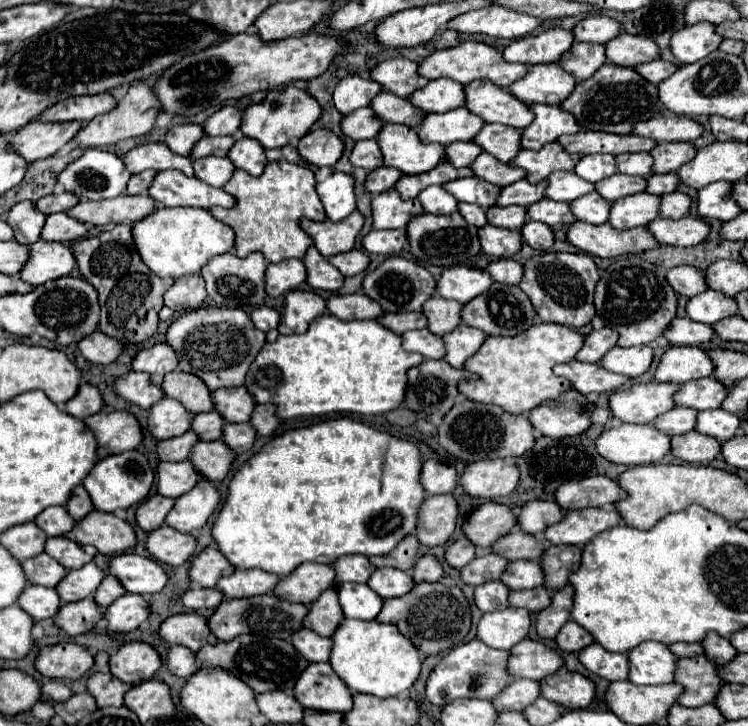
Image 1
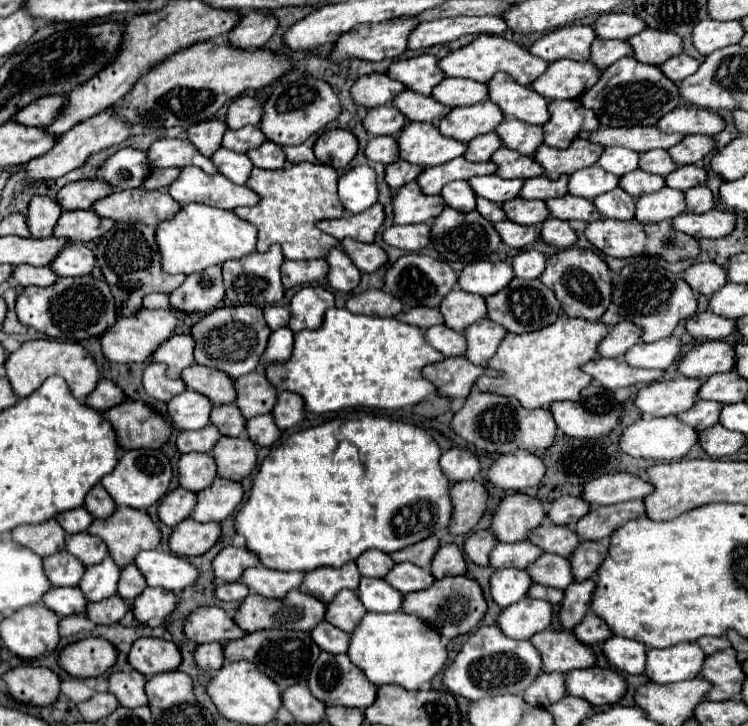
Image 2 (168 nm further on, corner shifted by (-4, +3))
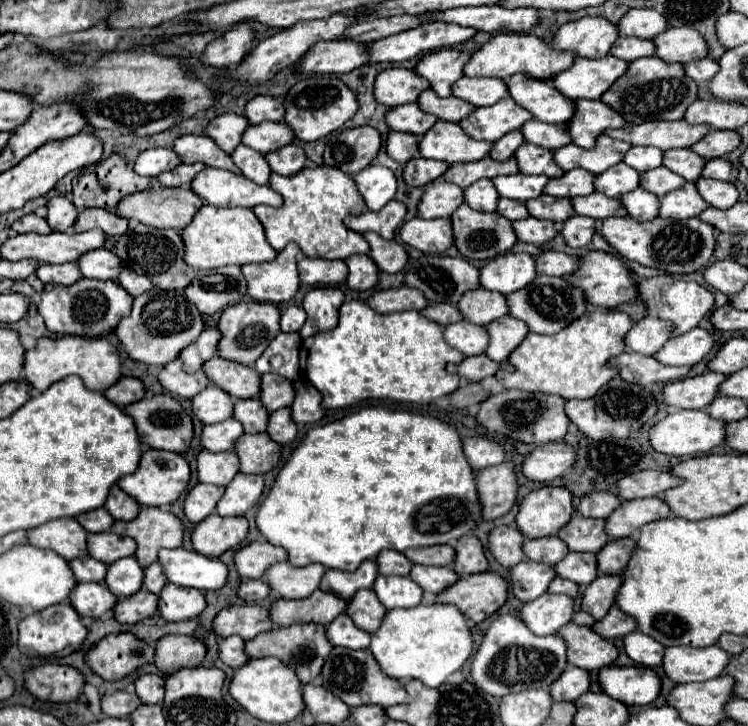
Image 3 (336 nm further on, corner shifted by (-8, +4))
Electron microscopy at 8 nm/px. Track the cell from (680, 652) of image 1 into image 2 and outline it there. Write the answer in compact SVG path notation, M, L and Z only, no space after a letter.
M719 636L719 638L699 638L699 642L697 642L699 646L703 646L703 652L705 654L715 654L715 652L721 652L721 650L727 650L729 646L731 646L731 642L727 640L727 638L723 638L723 636Z

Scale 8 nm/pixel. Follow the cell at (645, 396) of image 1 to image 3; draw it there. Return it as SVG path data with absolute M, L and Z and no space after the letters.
M701 373L677 379L663 387L663 403L679 409L705 409L717 395L717 387L725 377L721 373Z

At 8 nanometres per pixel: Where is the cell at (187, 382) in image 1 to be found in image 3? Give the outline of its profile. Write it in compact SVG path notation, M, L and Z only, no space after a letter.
M213 357L203 363L203 373L213 385L223 389L225 393L231 393L231 397L235 399L259 397L259 375L249 367L231 363L221 357Z

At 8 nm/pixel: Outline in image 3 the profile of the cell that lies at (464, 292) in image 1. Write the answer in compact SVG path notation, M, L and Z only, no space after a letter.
M503 253L479 271L479 283L483 289L499 291L503 295L513 293L535 279L535 263L527 253Z

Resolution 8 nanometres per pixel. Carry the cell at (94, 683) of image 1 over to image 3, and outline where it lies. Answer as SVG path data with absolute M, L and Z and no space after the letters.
M139 675L135 679L135 693L141 703L161 703L163 701L163 677L161 675Z

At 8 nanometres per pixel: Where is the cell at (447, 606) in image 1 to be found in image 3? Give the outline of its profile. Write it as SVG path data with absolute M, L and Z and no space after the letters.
M483 571L475 575L463 575L455 585L437 593L435 603L455 605L465 619L481 623L491 617L507 599L507 583L501 575Z

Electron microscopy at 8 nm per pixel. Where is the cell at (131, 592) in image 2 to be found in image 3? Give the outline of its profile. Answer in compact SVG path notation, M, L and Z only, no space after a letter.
M151 563L151 565L143 571L143 589L151 591L151 593L159 593L165 583L167 583L167 581L165 581L165 577L163 577L163 569L159 569L159 563Z

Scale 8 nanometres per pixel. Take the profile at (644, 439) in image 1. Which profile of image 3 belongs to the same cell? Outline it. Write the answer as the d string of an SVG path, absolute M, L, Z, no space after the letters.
M675 411L649 429L649 443L655 451L665 455L697 455L713 449L725 437L725 423L711 419L705 411Z

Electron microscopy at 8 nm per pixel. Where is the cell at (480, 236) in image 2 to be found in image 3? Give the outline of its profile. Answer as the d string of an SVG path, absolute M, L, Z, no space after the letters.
M463 203L451 217L455 247L465 259L493 259L507 253L517 237L499 213L479 213Z

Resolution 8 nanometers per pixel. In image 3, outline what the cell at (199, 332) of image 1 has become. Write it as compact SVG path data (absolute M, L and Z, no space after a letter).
M257 301L237 303L237 305L227 307L221 313L217 329L223 335L217 345L219 349L217 355L229 361L237 361L245 367L255 367L257 357L267 349L269 341L275 339L275 335L279 333L279 309L271 303L257 303Z

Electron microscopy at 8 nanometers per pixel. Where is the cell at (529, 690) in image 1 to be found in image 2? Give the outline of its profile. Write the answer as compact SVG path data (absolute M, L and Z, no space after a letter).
M553 672L553 674L541 674L525 692L523 698L529 706L551 706L553 702L559 702L567 694L565 690L565 674Z

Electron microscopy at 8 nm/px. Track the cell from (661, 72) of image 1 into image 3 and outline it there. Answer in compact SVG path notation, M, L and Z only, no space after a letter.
M705 57L705 59L697 59L697 61L691 61L691 63L685 63L683 69L685 69L685 75L691 77L693 81L705 83L719 71L719 65L717 65L717 61Z

